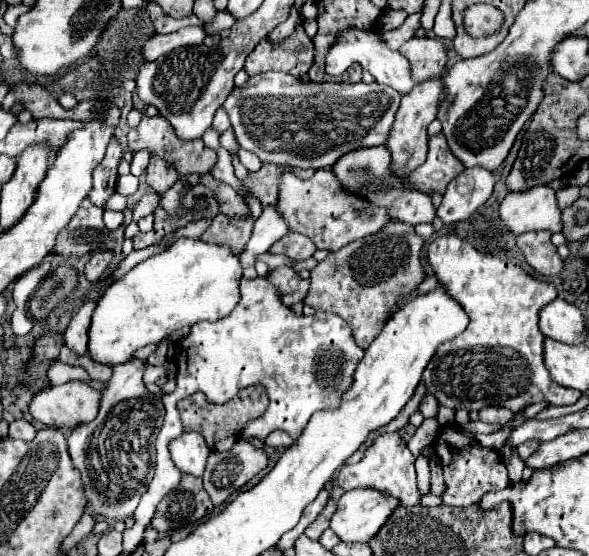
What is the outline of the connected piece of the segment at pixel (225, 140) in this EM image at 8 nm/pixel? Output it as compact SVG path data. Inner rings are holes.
M229 128L229 130L225 130L225 132L221 134L219 142L221 142L221 146L223 146L225 150L229 150L231 154L237 154L237 152L239 152L239 144L237 144L235 134L233 134L233 130L231 130L231 128Z

